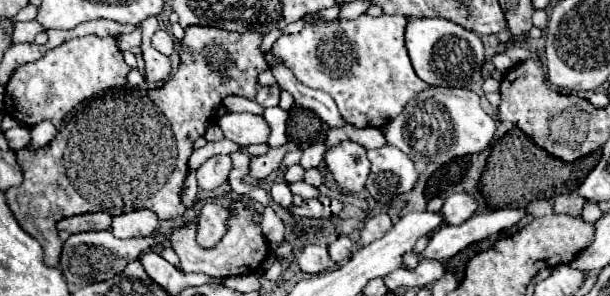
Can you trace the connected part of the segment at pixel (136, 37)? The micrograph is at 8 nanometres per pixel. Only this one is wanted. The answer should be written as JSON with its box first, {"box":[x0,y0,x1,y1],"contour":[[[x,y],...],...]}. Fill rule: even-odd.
{"box":[116,28,141,55],"contour":[[[136,28],[133,32],[116,37],[117,46],[121,51],[130,51],[133,54],[141,55],[141,31]]]}

